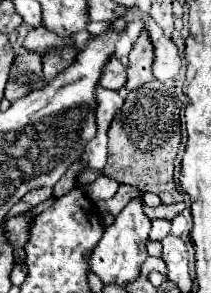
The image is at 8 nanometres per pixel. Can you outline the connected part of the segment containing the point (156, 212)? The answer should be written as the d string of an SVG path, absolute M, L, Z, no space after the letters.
M142 201L142 205L144 205L144 213L150 217L150 219L154 219L154 217L162 217L162 219L174 219L178 213L182 213L184 211L184 203L176 203L176 205L164 205L164 203L160 203L158 207L148 207L144 201Z

